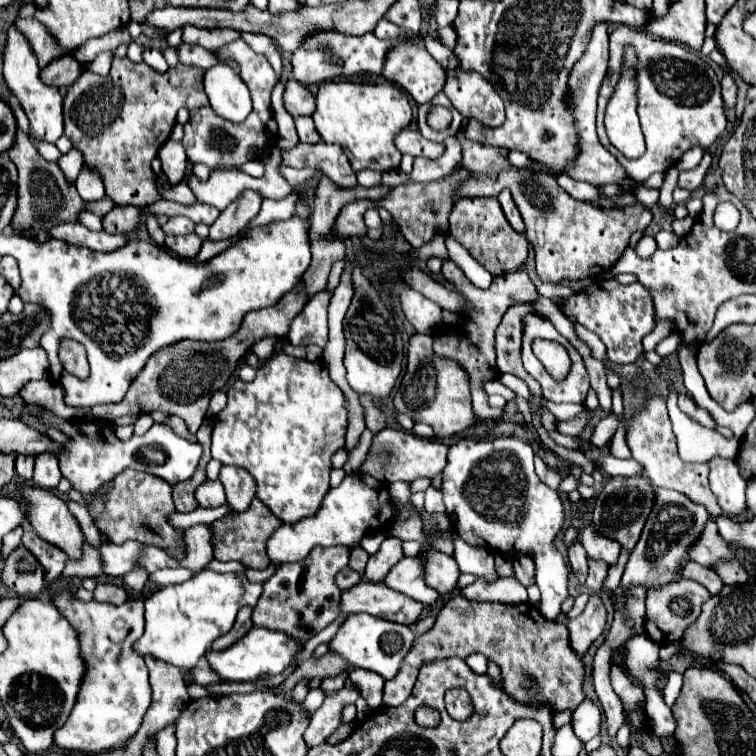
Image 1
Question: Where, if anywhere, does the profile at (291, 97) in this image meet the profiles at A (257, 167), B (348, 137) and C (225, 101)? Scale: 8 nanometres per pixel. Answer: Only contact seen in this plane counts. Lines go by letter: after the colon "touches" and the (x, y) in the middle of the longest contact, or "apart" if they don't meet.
A: apart
B: touches (315, 106)
C: apart

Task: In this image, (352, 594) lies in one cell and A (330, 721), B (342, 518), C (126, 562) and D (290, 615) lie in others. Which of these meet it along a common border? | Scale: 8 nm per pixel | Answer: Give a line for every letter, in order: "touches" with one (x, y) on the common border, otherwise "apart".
A: apart
B: apart
C: apart
D: touches (340, 601)

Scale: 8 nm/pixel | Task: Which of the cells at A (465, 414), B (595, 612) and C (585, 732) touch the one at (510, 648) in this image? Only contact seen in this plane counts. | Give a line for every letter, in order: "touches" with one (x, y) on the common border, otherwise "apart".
A: apart
B: touches (569, 642)
C: touches (579, 704)

